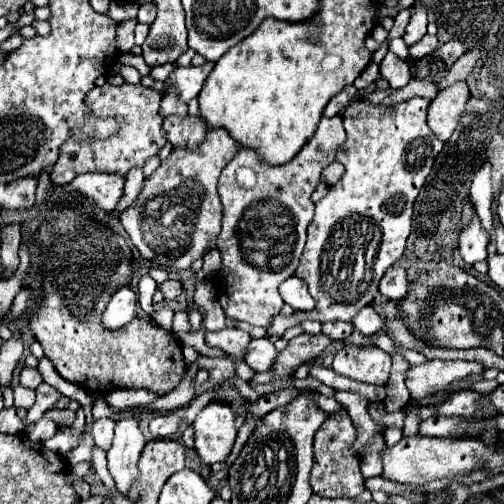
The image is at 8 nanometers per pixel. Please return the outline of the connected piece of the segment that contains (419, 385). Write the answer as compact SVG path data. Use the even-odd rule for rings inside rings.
M428 360L422 366L410 366L410 370L406 372L406 386L410 390L412 400L422 400L454 380L466 378L470 374L480 374L480 372L484 372L482 362Z

